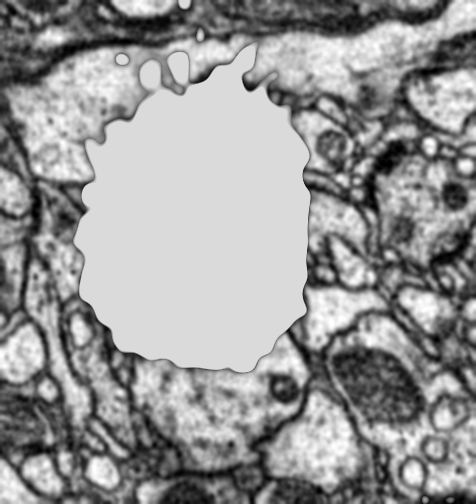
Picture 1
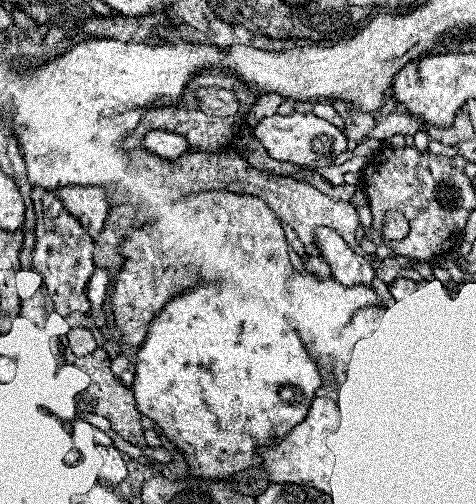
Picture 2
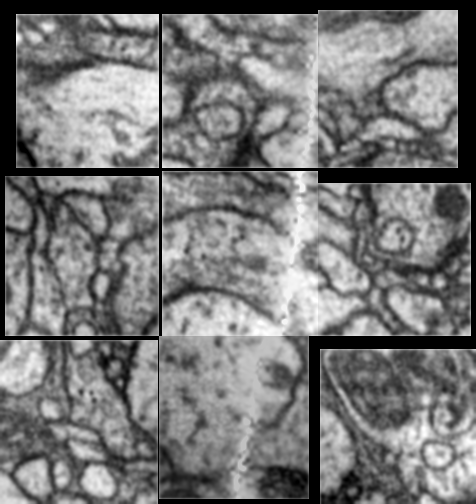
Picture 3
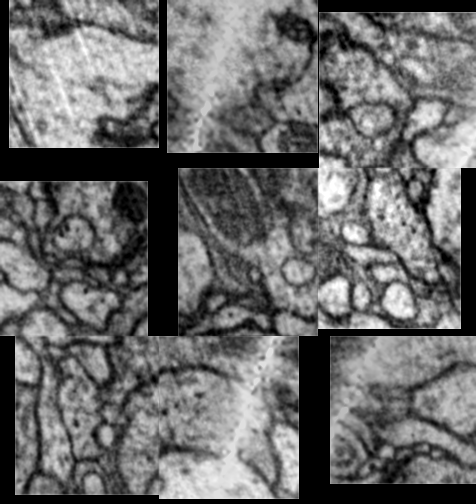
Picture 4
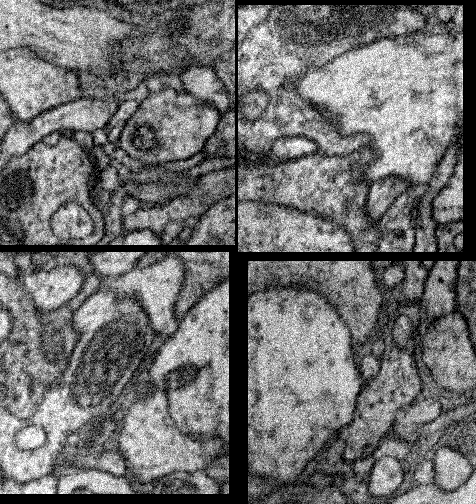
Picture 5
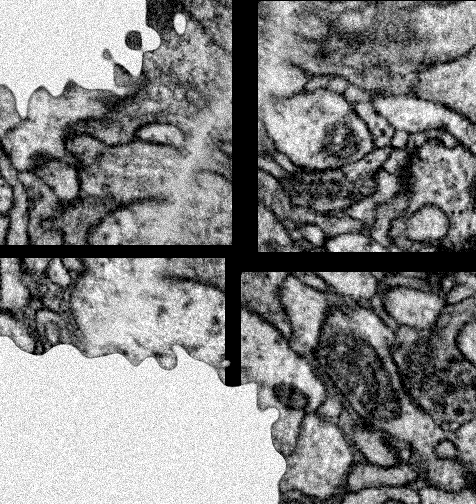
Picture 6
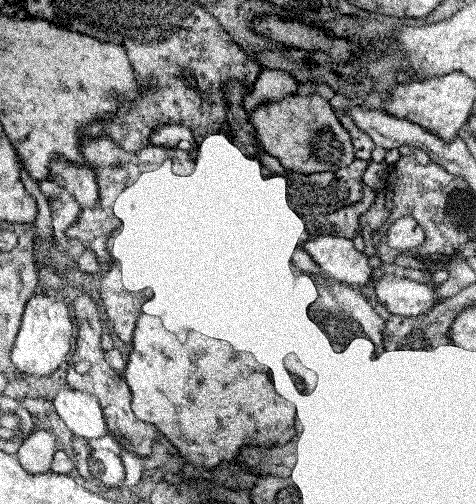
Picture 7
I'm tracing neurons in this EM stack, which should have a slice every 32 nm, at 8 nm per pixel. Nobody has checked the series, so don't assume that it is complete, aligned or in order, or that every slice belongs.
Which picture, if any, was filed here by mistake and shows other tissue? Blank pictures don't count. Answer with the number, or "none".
none

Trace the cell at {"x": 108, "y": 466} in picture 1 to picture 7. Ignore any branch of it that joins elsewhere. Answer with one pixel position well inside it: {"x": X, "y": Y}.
{"x": 108, "y": 468}

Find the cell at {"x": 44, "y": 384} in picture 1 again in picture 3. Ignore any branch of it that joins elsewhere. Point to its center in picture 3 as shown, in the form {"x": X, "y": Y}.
{"x": 51, "y": 410}

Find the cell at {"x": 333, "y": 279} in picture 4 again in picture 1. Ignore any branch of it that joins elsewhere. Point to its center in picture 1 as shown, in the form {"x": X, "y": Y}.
{"x": 39, "y": 470}

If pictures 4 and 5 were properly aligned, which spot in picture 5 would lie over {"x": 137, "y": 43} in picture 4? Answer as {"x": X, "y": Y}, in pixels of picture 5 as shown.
{"x": 330, "y": 60}

